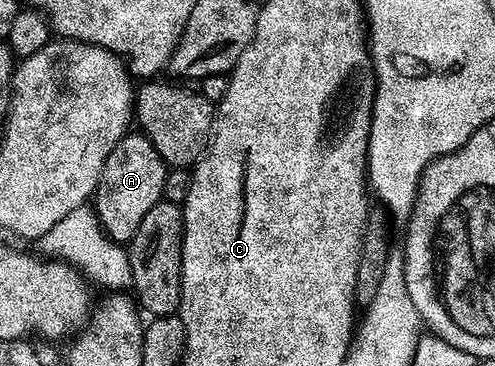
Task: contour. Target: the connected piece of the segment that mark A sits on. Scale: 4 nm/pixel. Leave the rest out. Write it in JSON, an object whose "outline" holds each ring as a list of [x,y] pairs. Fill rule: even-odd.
{"outline":[[[128,132],[112,148],[112,156],[104,164],[102,180],[98,184],[98,189],[94,191],[92,199],[92,209],[98,216],[98,222],[106,235],[113,242],[128,244],[136,236],[136,228],[140,228],[140,220],[144,220],[144,215],[150,211],[157,202],[163,201],[162,189],[166,179],[167,165],[162,161],[162,157],[152,148],[150,141],[140,132]]]}

